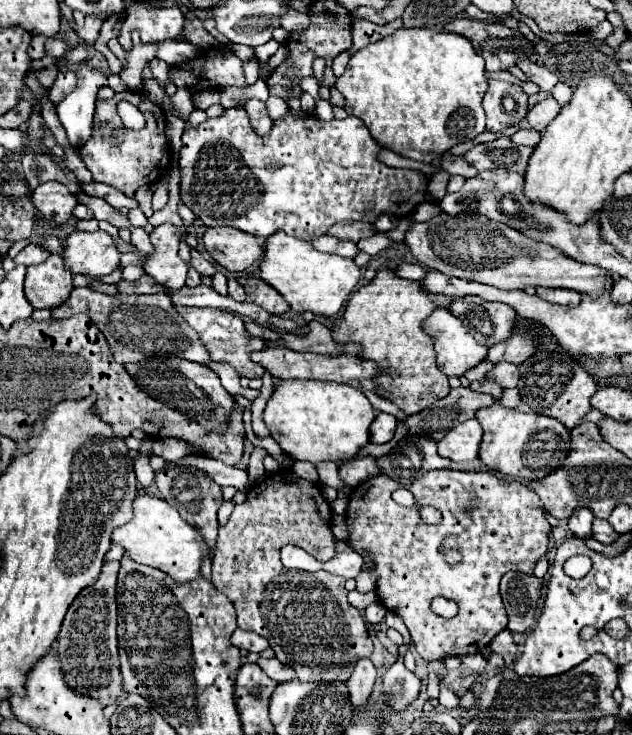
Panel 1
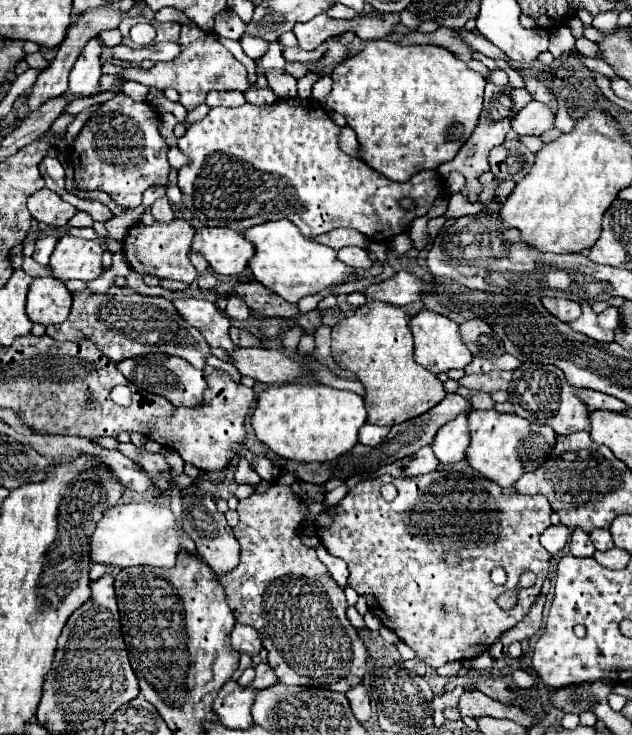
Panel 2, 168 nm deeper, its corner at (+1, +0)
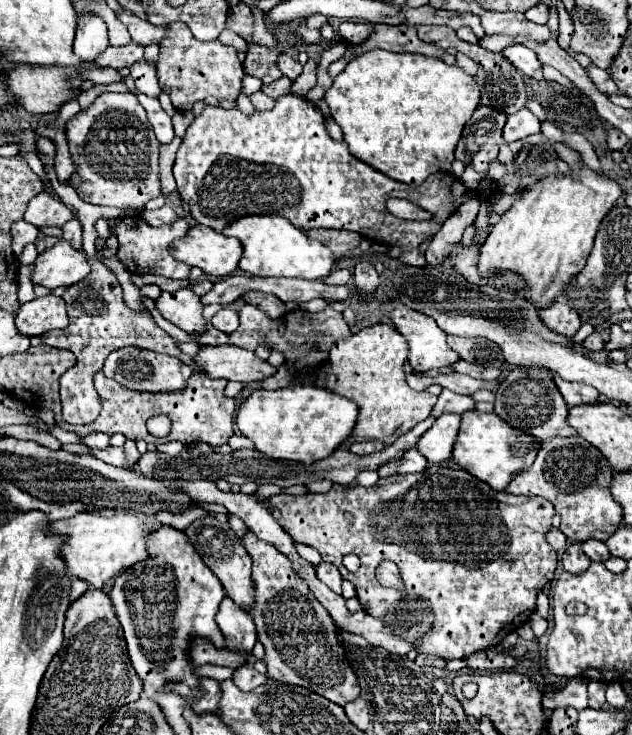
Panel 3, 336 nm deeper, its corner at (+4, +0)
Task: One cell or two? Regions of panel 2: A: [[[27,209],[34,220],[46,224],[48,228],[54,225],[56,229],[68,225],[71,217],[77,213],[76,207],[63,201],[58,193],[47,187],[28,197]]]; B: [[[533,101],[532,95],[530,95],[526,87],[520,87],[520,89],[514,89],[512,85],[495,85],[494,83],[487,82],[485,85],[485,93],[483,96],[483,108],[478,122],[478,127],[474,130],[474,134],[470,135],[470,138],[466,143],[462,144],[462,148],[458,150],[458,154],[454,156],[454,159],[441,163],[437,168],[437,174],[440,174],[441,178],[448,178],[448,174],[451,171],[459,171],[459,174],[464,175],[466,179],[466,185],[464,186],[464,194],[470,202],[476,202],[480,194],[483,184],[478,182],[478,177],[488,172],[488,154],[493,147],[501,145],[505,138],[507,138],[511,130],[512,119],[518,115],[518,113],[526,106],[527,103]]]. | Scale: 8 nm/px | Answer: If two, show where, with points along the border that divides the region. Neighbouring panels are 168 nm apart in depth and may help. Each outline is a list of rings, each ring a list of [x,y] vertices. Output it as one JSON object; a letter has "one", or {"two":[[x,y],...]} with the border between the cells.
{"A":"one","B":"one"}

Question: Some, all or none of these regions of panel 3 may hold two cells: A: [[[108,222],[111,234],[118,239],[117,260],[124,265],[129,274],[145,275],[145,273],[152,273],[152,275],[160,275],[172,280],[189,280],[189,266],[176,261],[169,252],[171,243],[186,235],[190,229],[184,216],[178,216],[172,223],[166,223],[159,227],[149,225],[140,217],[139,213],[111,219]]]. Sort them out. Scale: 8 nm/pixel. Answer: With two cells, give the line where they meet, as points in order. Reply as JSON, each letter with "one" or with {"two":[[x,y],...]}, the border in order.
{"A":"one"}

